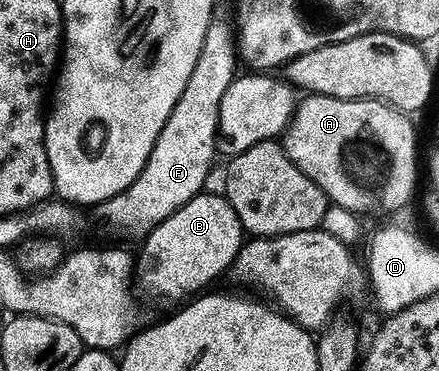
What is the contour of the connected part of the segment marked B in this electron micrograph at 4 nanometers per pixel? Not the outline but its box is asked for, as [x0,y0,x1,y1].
[136,190,244,301]

